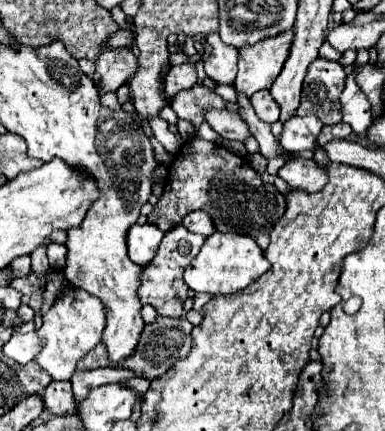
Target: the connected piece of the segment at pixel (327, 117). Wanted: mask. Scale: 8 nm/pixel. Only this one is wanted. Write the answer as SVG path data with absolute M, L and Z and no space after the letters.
M325 58L313 60L303 80L301 104L295 114L315 114L323 124L339 124L339 96L345 88L345 76L345 68L339 62L331 62Z

